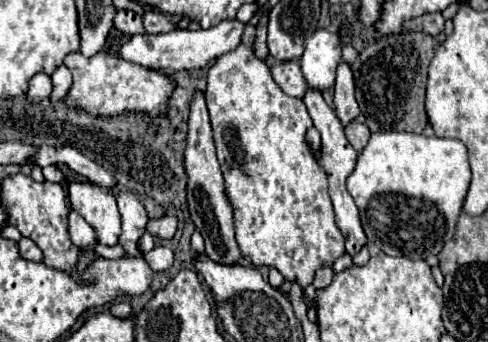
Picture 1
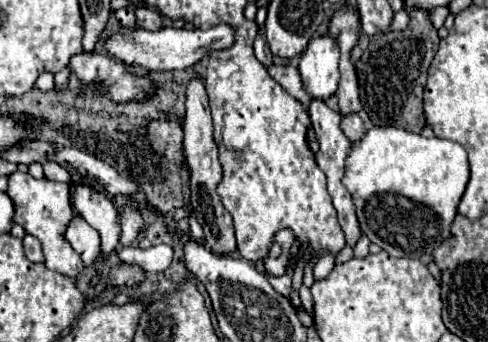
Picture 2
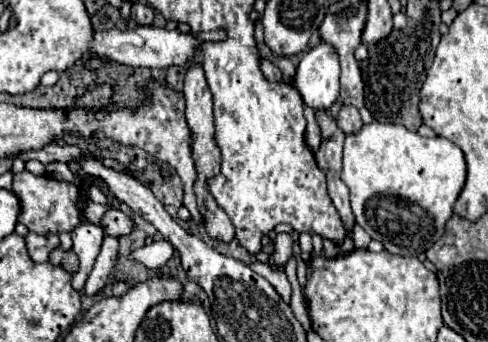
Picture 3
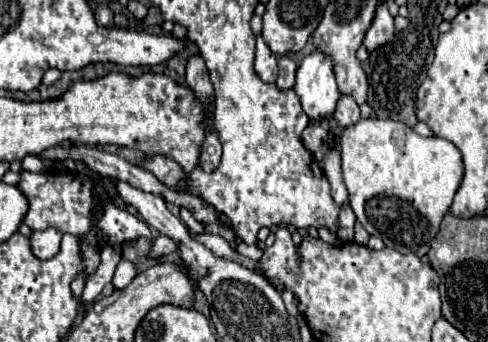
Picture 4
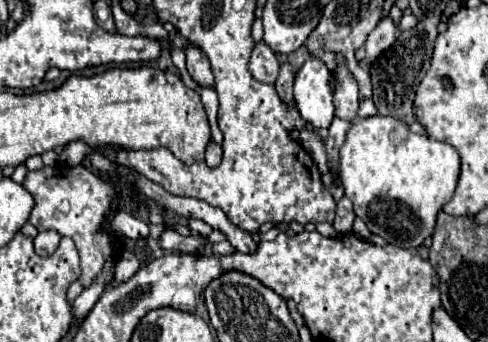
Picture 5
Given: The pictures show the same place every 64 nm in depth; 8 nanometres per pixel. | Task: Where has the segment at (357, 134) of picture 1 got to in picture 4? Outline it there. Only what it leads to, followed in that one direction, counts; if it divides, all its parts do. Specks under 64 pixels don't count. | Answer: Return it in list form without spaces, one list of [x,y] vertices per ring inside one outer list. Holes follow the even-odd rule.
[[[348,94],[340,96],[340,100],[336,104],[334,120],[344,128],[348,128],[348,126],[352,126],[352,124],[356,124],[360,120],[360,110],[358,110],[356,100],[352,100],[352,96],[348,96]]]

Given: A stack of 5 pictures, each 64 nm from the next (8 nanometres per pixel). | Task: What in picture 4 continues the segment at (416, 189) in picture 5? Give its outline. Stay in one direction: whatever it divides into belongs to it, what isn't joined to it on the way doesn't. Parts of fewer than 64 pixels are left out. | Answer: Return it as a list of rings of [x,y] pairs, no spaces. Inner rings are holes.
[[[358,120],[352,128],[344,130],[340,140],[340,156],[348,200],[358,222],[368,230],[368,234],[378,236],[388,248],[394,248],[402,254],[416,252],[422,244],[430,242],[438,234],[442,216],[448,214],[464,174],[462,154],[452,142],[436,136],[418,136],[412,128],[394,120]]]

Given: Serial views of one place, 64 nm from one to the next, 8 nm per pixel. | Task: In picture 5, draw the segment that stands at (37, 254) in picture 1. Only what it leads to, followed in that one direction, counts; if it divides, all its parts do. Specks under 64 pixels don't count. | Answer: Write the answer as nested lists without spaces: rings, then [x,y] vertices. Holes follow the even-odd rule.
[[[40,232],[34,238],[36,254],[38,256],[50,256],[58,248],[58,242],[60,242],[60,236],[56,232]]]

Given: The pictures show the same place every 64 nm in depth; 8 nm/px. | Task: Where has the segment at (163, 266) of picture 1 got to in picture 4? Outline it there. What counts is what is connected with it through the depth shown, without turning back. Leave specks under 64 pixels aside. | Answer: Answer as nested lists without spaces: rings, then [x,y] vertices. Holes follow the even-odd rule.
[[[160,236],[160,238],[154,240],[154,246],[152,246],[152,250],[150,250],[150,256],[152,256],[152,258],[160,258],[160,256],[170,254],[170,252],[174,252],[174,250],[178,250],[178,244],[176,244],[172,238],[168,238],[168,236]]]

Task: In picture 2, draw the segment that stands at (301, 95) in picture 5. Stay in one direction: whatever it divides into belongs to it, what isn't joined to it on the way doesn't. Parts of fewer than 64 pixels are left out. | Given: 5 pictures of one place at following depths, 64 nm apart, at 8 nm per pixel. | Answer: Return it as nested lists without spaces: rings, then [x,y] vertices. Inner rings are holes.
[[[330,36],[314,38],[308,44],[298,64],[298,70],[302,76],[304,90],[310,98],[326,102],[336,92],[340,80],[338,60],[340,60],[340,50]]]

